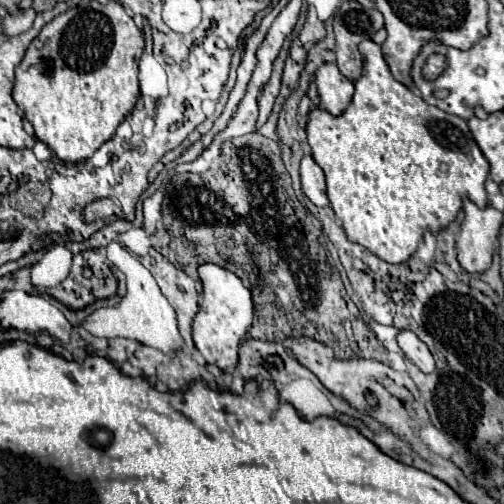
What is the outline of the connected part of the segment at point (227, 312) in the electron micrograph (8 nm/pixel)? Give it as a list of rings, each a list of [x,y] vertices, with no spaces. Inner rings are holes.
[[[206,262],[200,264],[198,274],[202,280],[202,302],[192,320],[192,338],[206,362],[216,364],[220,370],[230,370],[238,364],[238,346],[252,324],[252,296],[242,280],[226,268]]]

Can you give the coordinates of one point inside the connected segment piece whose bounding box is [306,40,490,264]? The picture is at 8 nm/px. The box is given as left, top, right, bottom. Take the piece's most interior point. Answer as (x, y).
(394, 165)

